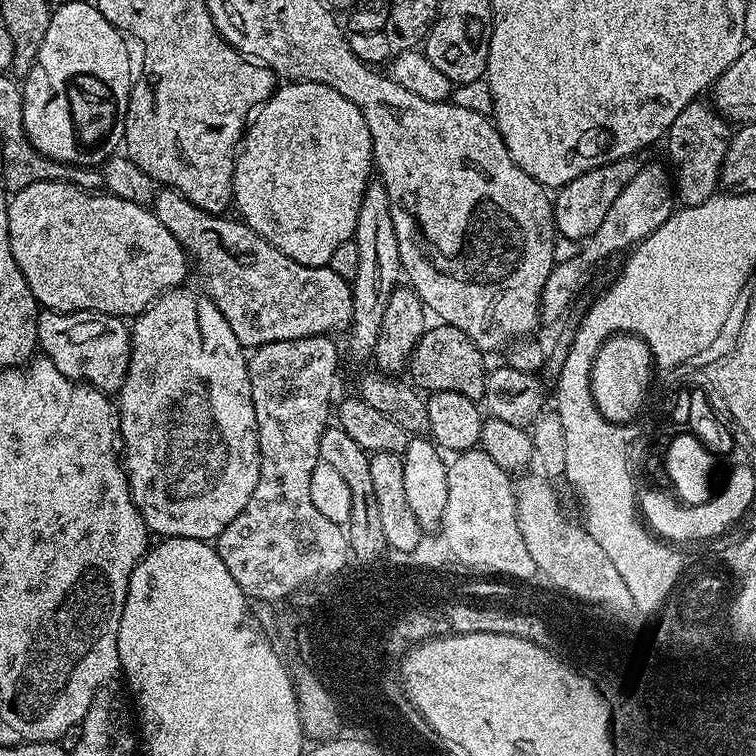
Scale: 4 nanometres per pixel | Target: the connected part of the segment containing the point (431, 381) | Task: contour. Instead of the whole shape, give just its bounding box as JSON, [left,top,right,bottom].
[408,323,487,401]

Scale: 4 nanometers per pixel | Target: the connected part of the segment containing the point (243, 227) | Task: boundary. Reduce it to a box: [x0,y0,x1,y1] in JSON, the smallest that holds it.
[154,188,352,350]

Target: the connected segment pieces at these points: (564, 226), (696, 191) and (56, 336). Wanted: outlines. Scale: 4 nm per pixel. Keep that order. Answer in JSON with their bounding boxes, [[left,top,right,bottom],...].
[[552,156,641,242],[666,98,733,208],[38,311,132,394]]

